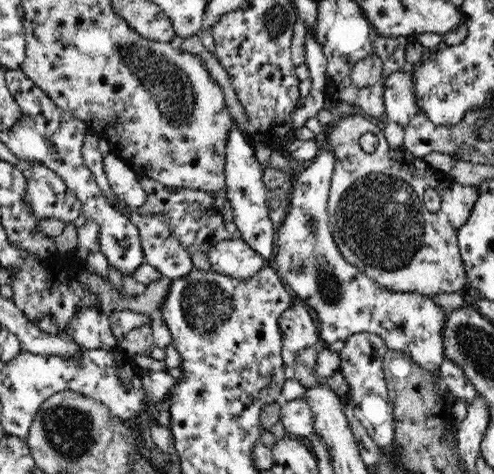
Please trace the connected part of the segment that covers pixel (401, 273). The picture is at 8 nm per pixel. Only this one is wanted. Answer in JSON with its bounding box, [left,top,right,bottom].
[321,114,476,296]

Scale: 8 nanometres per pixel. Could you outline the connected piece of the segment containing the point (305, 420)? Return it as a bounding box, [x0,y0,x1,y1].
[280,399,314,437]

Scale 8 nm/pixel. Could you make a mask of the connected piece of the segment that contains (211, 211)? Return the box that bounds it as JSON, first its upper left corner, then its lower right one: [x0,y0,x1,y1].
[136,176,240,251]

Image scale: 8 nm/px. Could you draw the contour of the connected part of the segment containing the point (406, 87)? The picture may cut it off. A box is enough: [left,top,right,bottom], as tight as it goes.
[378,69,420,130]

